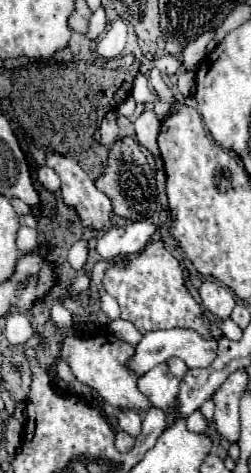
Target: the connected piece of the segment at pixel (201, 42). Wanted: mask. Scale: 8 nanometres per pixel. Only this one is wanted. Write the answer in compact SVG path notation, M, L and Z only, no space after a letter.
M215 28L203 32L195 42L187 44L187 48L183 50L183 68L185 70L195 72L199 68L199 64L205 58L205 46L209 44L209 40L213 40L213 36L215 36Z

